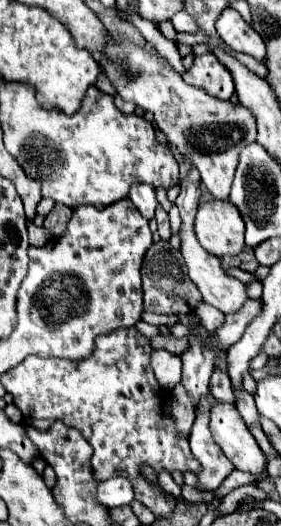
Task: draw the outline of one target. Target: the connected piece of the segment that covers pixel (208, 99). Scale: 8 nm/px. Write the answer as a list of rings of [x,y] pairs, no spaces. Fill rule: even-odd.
[[[109,35],[105,45],[99,65],[111,79],[119,97],[123,101],[133,101],[137,107],[151,113],[157,127],[165,133],[167,145],[173,145],[191,165],[195,165],[203,185],[217,201],[227,201],[239,153],[245,145],[253,143],[257,135],[251,111],[239,103],[233,105],[231,101],[215,99],[203,89],[187,85],[161,55],[139,47],[133,41]]]

